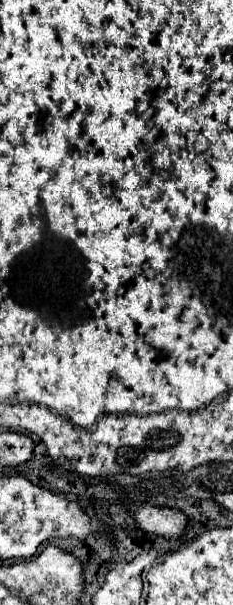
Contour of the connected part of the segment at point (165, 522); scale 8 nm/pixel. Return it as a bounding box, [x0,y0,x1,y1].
[135,505,187,539]

